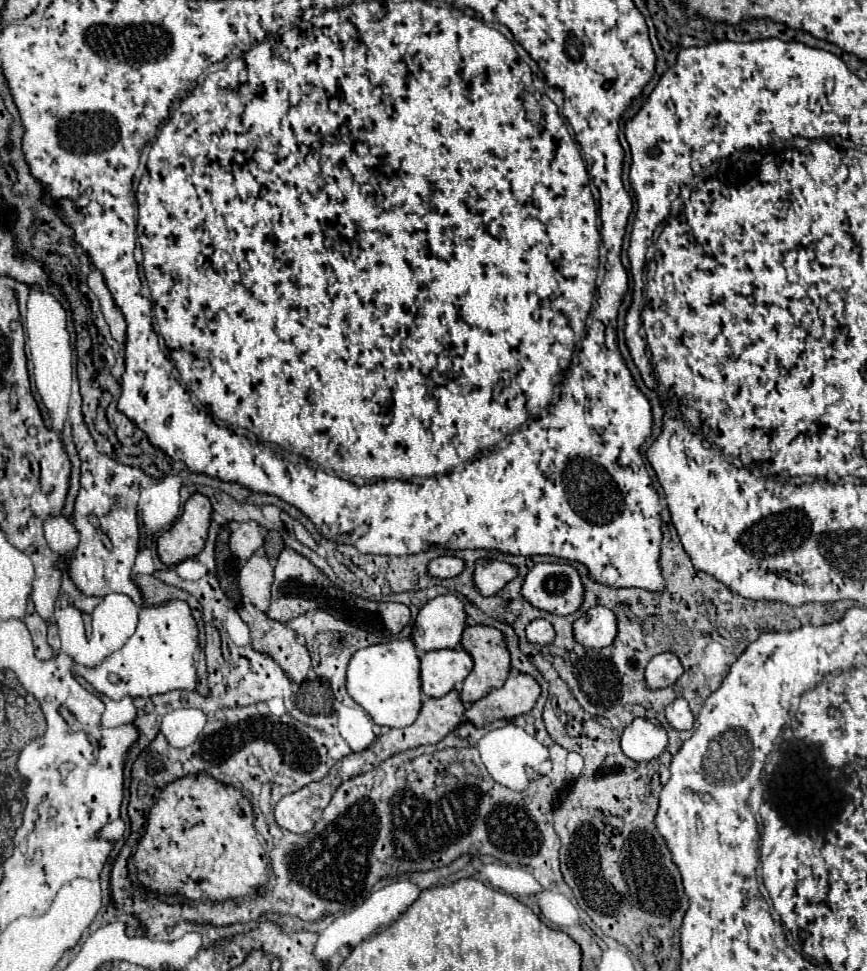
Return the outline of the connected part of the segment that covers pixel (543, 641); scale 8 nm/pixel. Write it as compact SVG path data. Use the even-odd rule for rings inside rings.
M535 619L527 625L525 635L527 635L527 641L533 645L549 645L555 639L555 629L549 621Z

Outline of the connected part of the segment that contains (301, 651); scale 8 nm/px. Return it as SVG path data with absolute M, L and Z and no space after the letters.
M241 605L237 611L239 611L241 619L247 623L247 627L251 629L251 647L255 651L259 651L259 653L269 655L271 659L275 659L275 663L279 663L279 667L283 667L285 675L293 683L301 685L307 679L307 673L309 673L309 667L311 667L311 657L309 657L307 647L297 641L295 633L285 623L269 619L265 613L261 613L259 609L255 609L253 605Z

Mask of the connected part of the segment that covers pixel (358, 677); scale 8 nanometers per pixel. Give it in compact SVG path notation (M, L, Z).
M405 637L359 649L347 665L347 693L373 717L377 725L409 727L421 709L419 657L413 641Z

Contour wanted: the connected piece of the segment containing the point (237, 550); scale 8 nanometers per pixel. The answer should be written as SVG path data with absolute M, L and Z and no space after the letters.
M245 521L231 527L229 549L239 559L239 563L245 563L259 547L263 547L263 535L255 521Z

